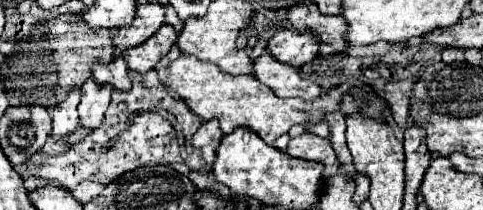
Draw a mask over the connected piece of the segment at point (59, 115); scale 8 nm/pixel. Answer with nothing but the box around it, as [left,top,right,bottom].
[49,89,81,141]

